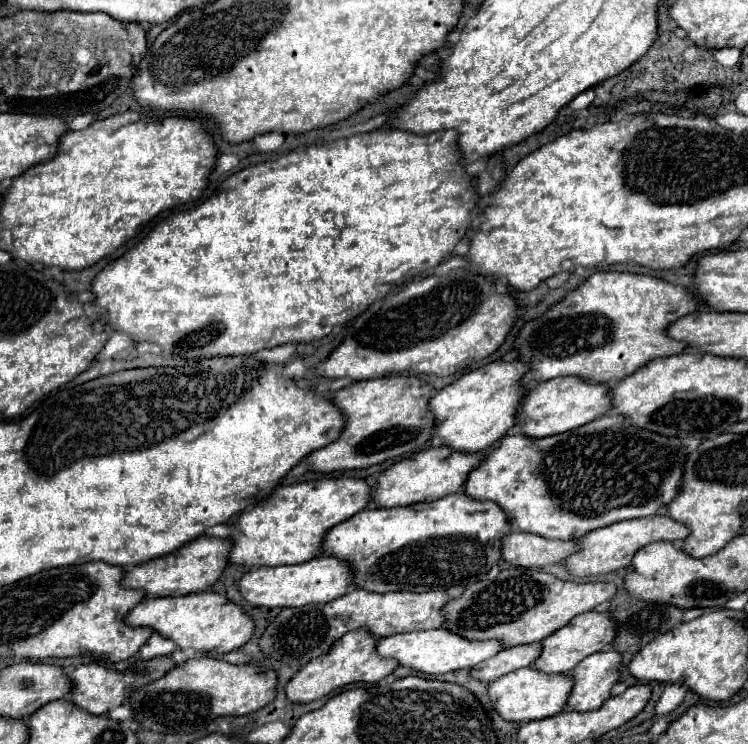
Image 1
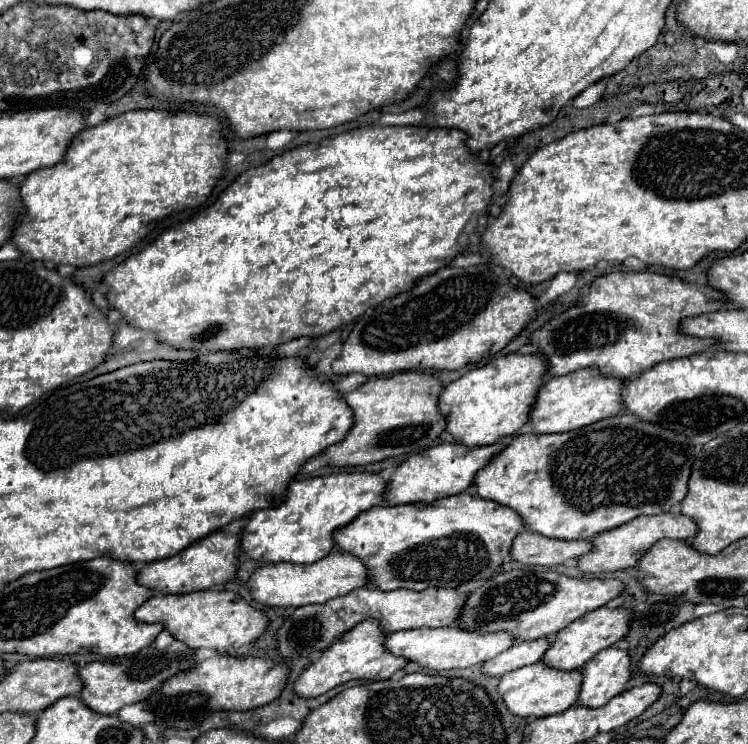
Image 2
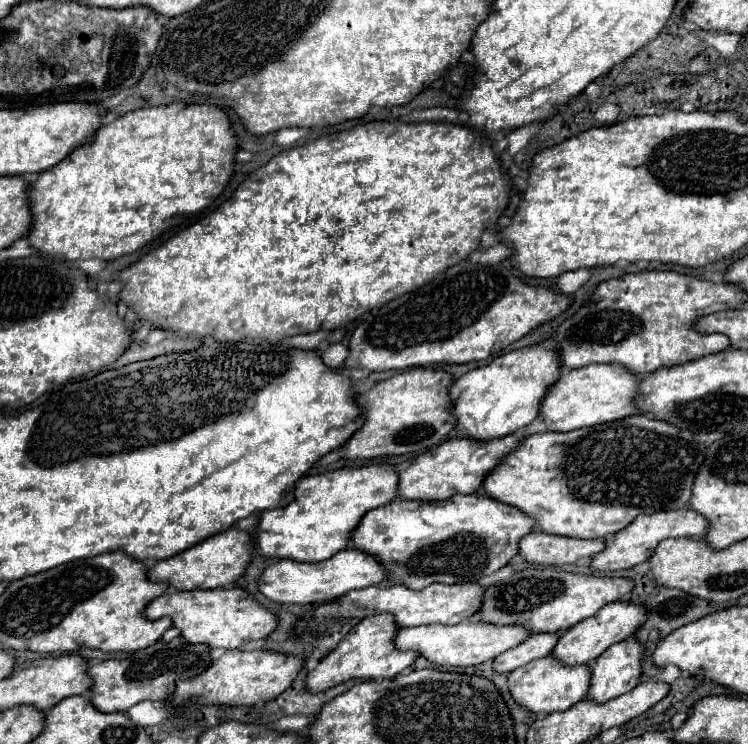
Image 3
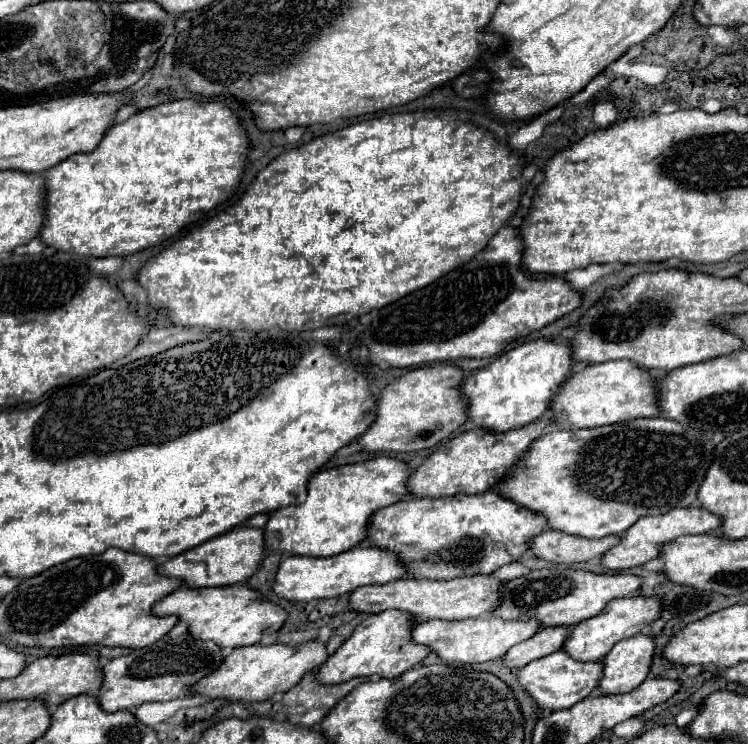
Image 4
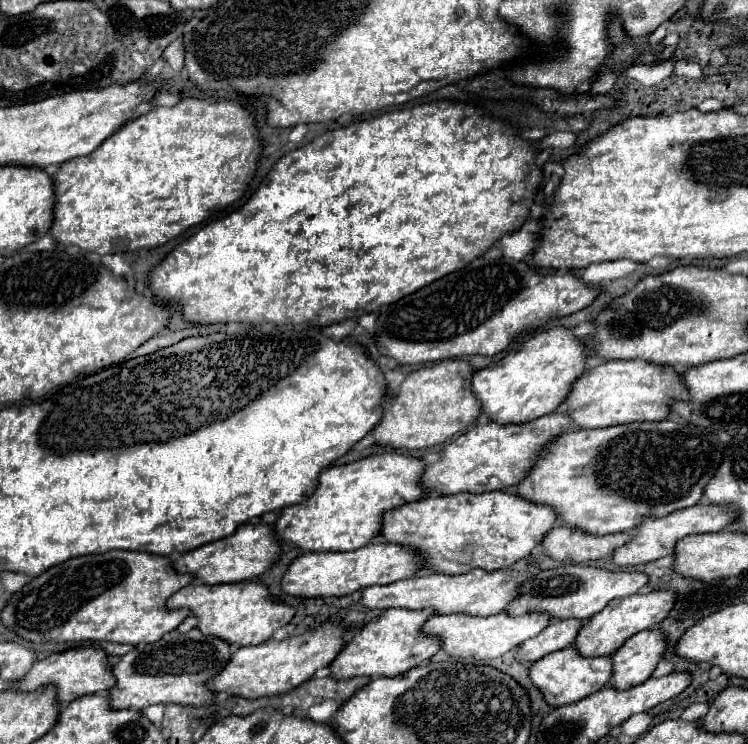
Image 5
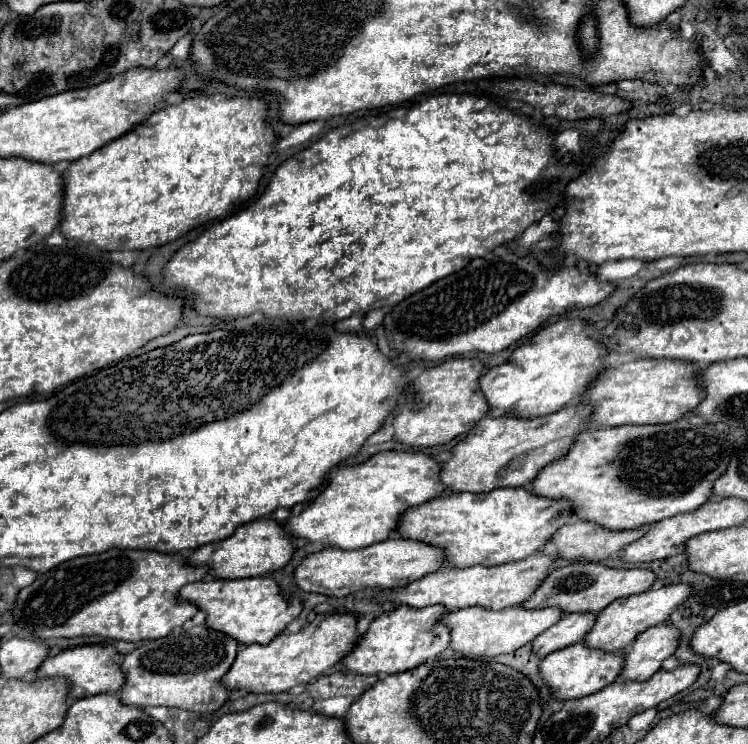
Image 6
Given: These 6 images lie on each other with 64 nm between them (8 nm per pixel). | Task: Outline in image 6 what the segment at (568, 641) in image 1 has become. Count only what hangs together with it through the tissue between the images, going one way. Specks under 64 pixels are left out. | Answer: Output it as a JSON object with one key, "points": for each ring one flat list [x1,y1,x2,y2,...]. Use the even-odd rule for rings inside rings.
{"points":[[668,584,668,586,662,586,662,588,652,588,644,594,634,594,634,596,620,598,620,600,612,602,608,608,604,608,604,612,598,614,598,620,596,620,594,628,588,632,588,636,584,640,590,648,600,648,600,650,606,650,606,652,624,650,632,644,632,640,636,640,638,634,642,634,650,626,666,622,668,616,688,598,690,592,692,592,690,584]]}

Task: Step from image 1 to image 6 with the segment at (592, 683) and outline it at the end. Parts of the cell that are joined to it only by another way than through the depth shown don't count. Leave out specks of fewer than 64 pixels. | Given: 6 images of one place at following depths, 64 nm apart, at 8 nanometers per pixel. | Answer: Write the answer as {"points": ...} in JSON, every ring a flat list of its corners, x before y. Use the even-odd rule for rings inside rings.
{"points":[[670,624,648,628,626,652,626,664,620,674,620,680,642,682,652,678,660,670,662,662,676,652,678,642,680,630]]}

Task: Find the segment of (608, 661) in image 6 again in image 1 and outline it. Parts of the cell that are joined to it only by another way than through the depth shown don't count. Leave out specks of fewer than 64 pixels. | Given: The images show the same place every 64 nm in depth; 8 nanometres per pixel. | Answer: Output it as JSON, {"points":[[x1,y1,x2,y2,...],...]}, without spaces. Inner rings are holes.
{"points":[[532,666,504,674,502,678,490,684,490,698,496,704,496,710,504,720,510,720,510,722,540,720,540,718,560,714,566,708,566,700,570,692,572,692,570,674,546,674]]}

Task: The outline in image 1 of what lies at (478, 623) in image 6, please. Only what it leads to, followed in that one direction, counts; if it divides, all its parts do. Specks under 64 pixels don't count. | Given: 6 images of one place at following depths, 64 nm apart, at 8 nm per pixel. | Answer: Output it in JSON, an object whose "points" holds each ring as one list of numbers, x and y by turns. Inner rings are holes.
{"points":[[446,628,438,630,424,630,424,632,408,632,408,634,396,634,386,636,378,640,378,654,386,658,396,658,402,666,410,666,416,672,422,674,442,674,452,672,458,668,472,668,480,664,482,660,488,660,490,656,496,656,504,644,500,640,468,640,464,636,456,636,454,632,446,632]]}

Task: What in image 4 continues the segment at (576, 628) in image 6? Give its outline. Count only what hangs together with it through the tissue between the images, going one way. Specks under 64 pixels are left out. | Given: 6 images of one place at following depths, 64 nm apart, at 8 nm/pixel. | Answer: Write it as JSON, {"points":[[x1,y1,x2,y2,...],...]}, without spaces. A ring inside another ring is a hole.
{"points":[[568,626,540,628,532,638,512,646,504,656,504,664,510,668,522,668,532,660,544,658,556,650,562,650,568,634,570,634]]}

